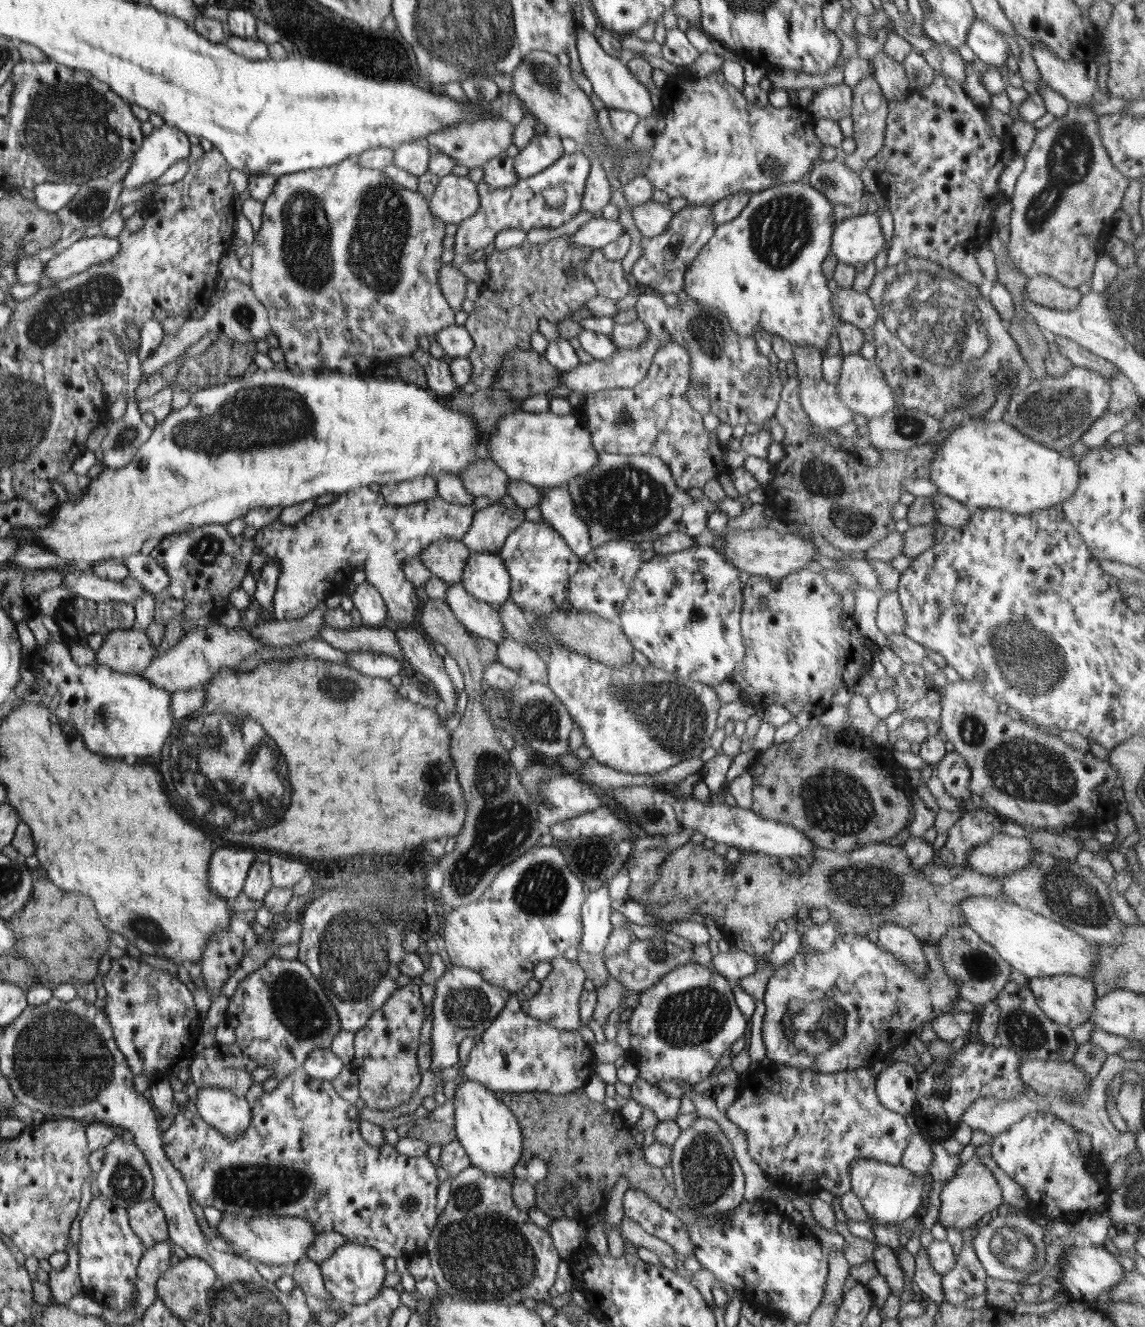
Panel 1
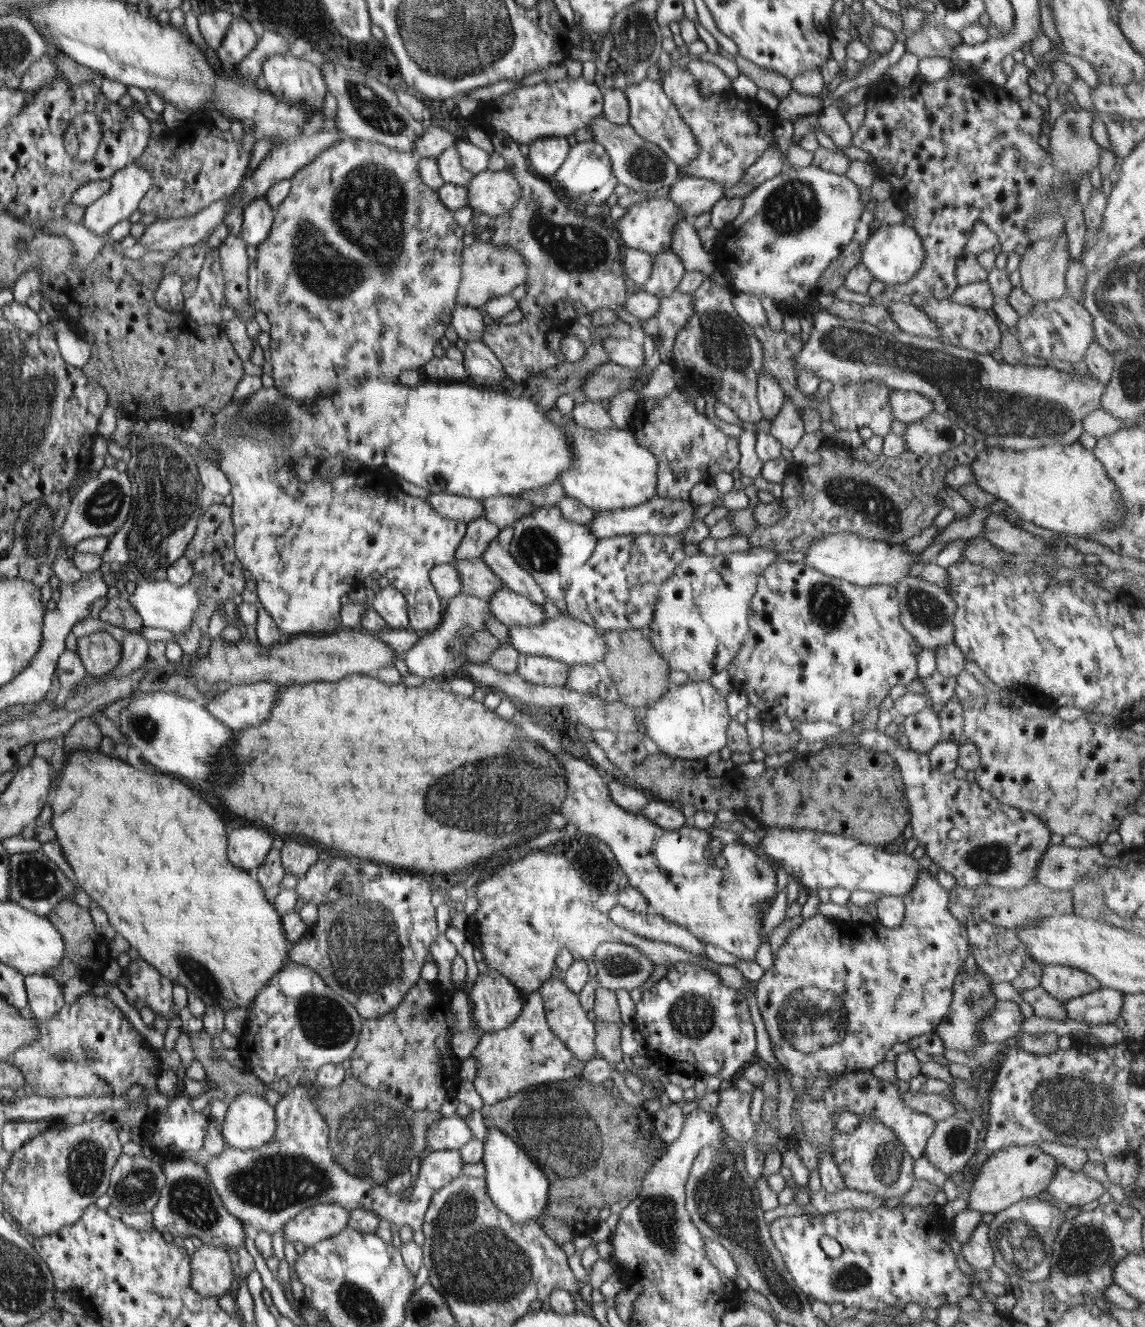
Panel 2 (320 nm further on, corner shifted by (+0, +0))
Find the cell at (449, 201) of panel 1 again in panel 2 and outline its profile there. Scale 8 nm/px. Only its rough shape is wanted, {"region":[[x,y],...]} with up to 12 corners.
{"region":[[507,169],[474,175],[466,206],[491,218],[522,199]]}

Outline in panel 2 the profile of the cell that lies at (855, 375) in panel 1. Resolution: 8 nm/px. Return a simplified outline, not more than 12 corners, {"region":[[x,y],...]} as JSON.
{"region":[[894,390],[894,418],[908,424],[935,411],[928,397]]}

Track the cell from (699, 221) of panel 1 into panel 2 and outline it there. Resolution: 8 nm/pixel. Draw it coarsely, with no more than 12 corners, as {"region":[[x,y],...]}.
{"region":[[665,250],[654,256],[641,289],[662,300],[686,275],[681,258]]}

